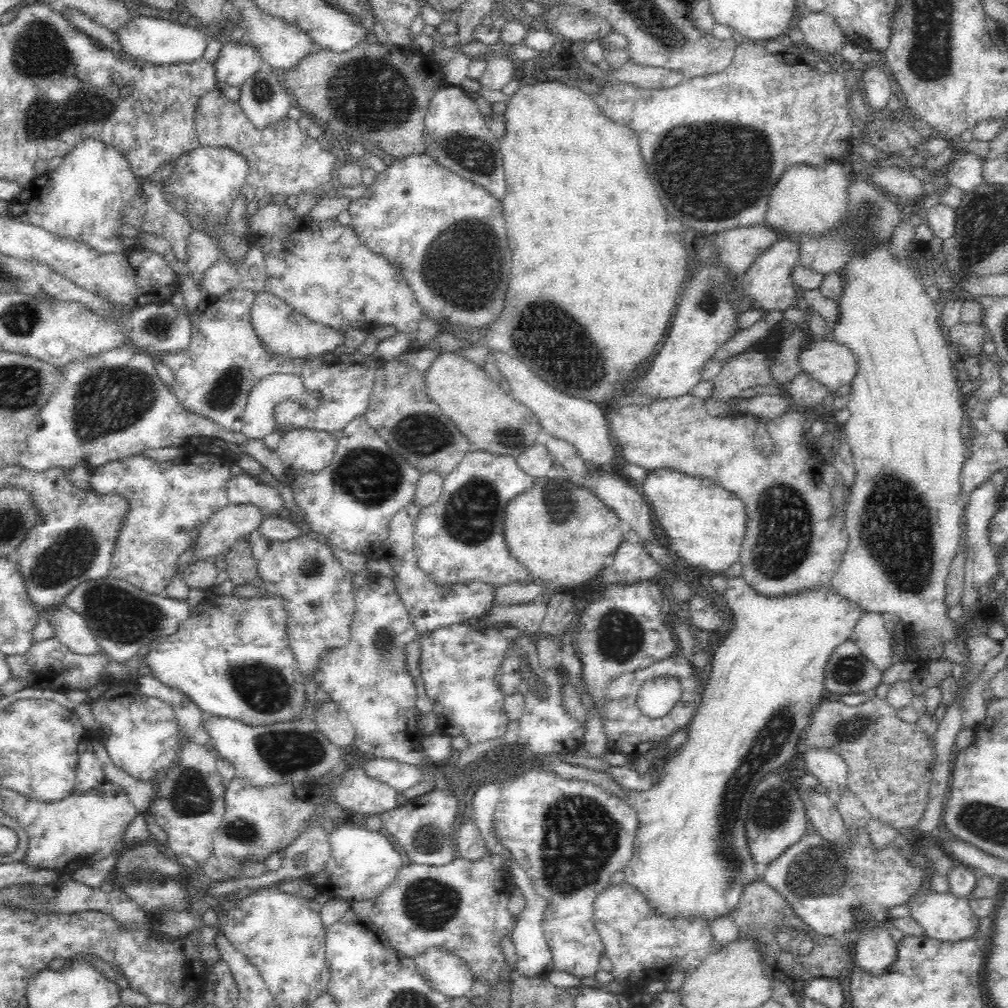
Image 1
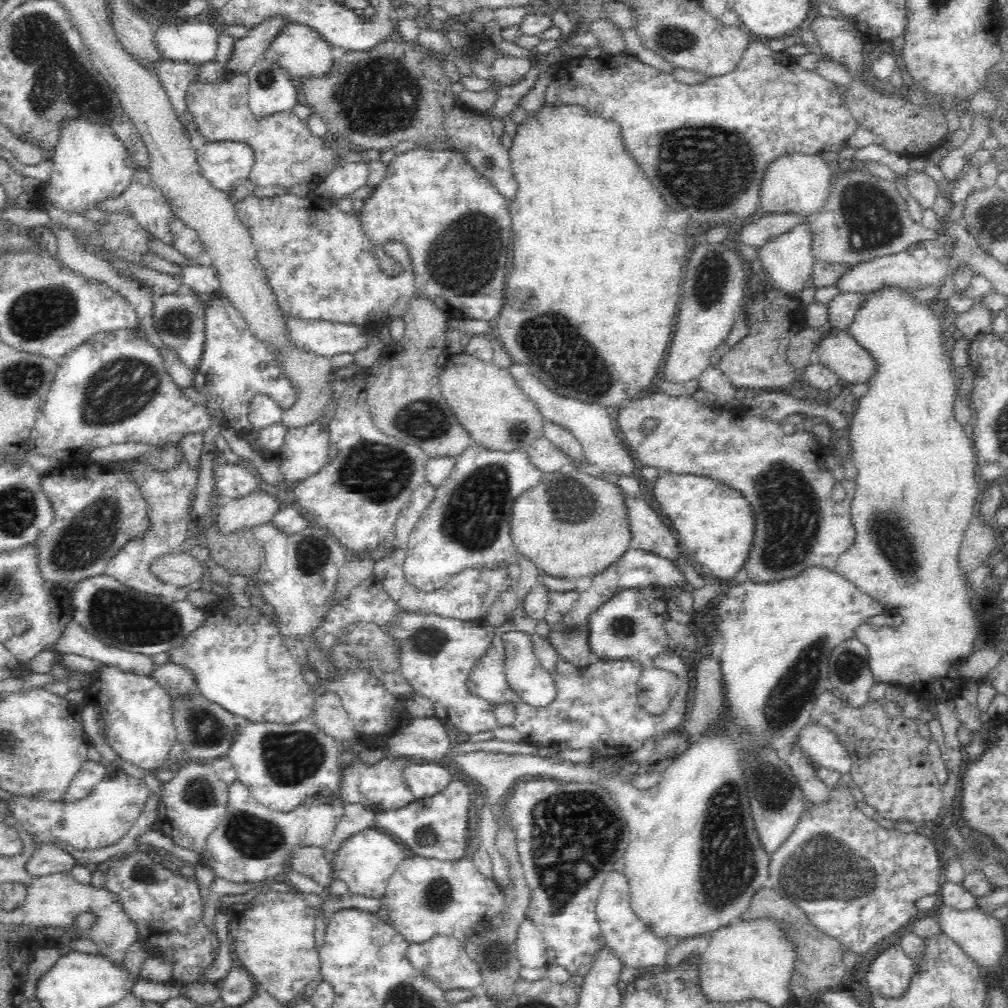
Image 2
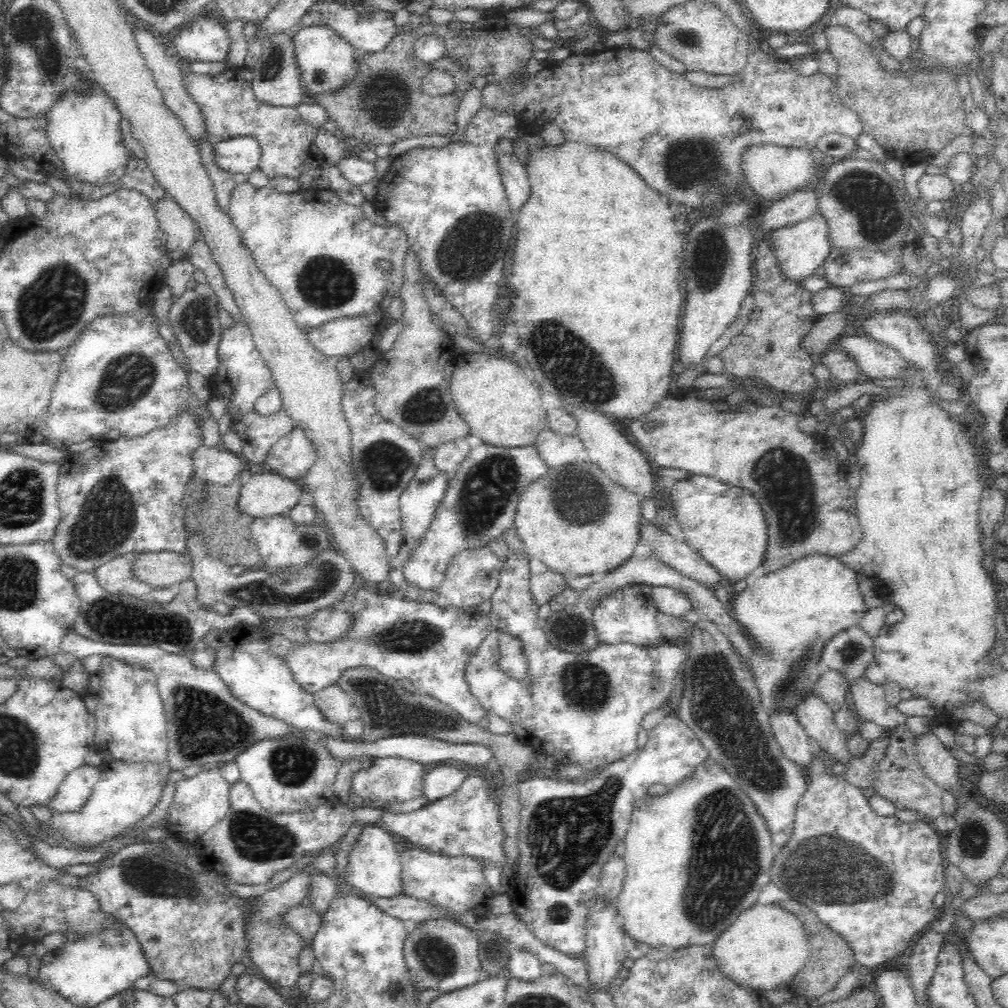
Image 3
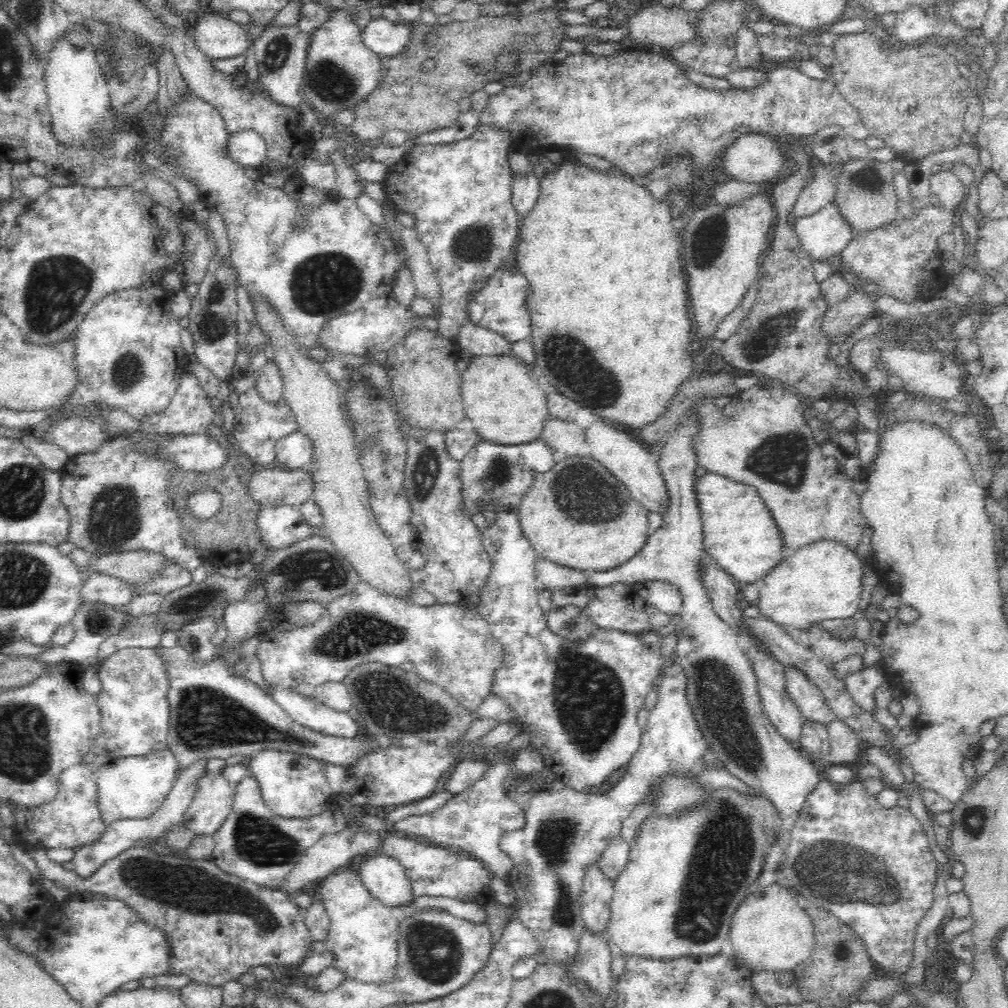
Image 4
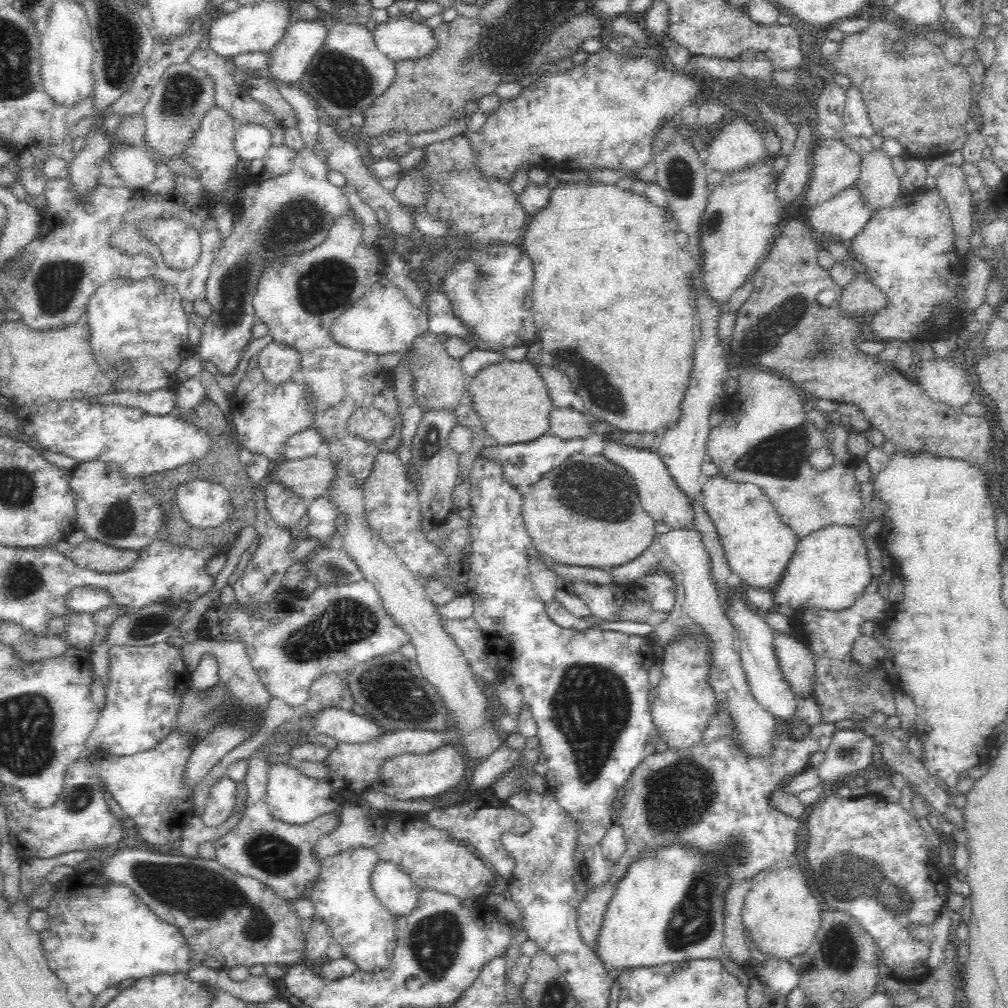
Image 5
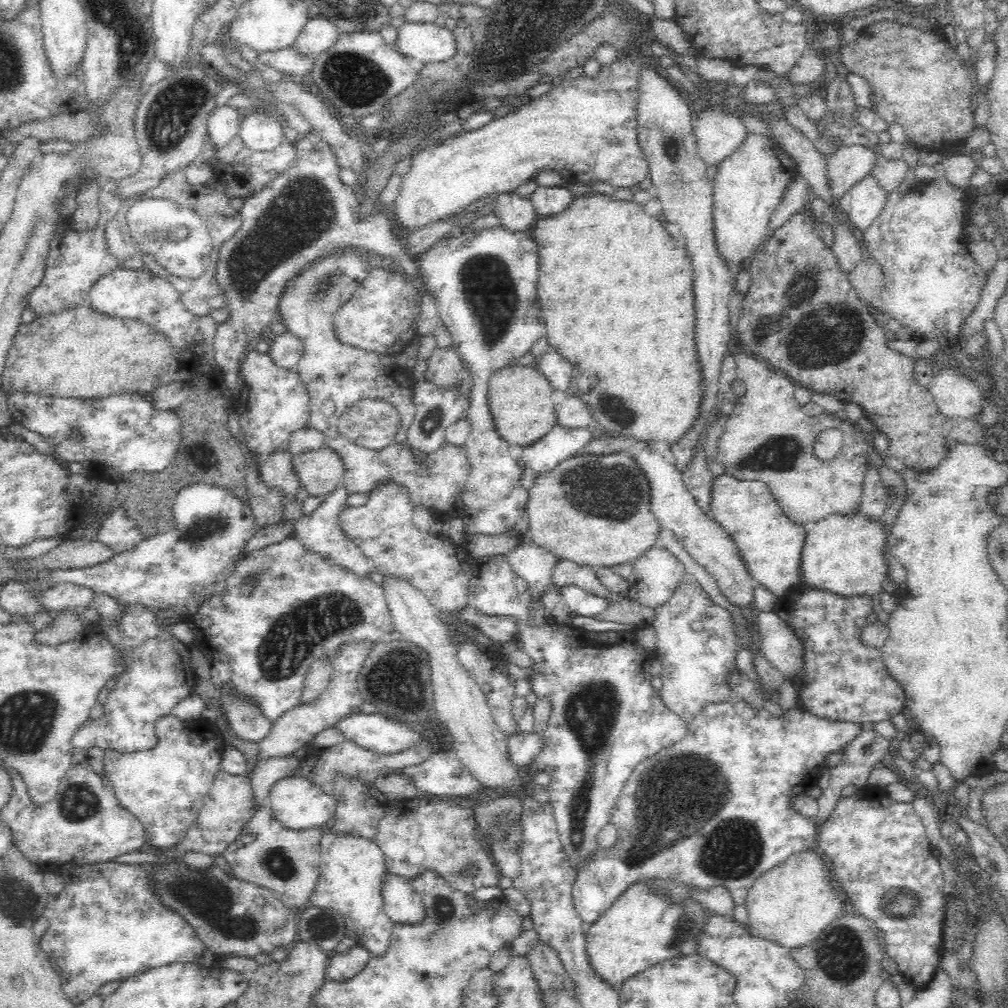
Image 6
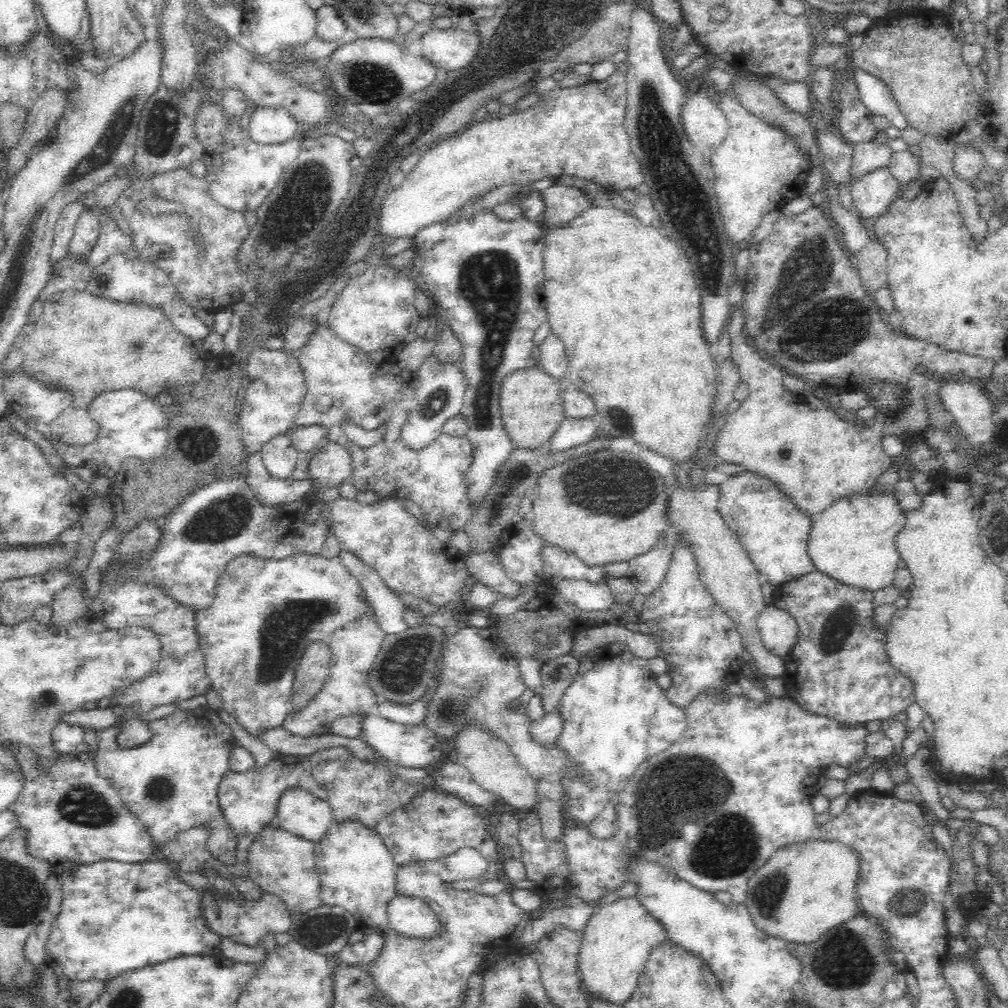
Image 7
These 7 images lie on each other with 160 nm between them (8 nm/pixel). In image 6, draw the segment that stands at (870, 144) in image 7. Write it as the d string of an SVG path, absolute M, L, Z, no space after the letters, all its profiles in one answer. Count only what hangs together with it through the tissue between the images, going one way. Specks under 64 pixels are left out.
M839 144L838 150L828 158L828 176L833 195L841 199L856 183L868 176L877 165L880 153L876 147Z

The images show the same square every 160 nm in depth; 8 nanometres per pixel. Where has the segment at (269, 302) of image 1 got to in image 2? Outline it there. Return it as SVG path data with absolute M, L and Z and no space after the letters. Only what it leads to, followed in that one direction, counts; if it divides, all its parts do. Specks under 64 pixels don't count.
M299 318L287 320L291 337L298 346L326 357L350 352L355 354L370 344L370 331L358 324L348 322L304 321Z

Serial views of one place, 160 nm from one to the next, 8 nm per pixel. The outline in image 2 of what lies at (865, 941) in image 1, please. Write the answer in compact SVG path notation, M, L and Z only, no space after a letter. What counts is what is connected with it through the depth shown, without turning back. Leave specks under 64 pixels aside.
M896 945L878 956L871 964L865 979L871 994L898 1002L910 988L915 974L915 967L910 958Z

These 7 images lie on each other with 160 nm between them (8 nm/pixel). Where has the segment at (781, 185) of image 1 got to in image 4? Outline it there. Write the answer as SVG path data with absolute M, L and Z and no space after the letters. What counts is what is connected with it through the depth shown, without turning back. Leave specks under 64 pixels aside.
M762 133L738 135L726 144L718 156L726 175L749 183L770 181L776 177L785 158L778 144Z

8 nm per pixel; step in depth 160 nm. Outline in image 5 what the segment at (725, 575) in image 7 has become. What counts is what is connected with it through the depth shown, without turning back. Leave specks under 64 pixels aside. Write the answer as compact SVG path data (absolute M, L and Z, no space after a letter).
M606 442L601 454L604 454L614 463L619 463L634 477L636 487L640 492L643 509L657 524L664 524L675 532L698 534L691 498L680 489L679 483L676 483L671 472L668 471L668 467L666 467L666 463L664 463L664 459L660 457L658 452L651 448L628 448L628 446L624 448L622 444Z

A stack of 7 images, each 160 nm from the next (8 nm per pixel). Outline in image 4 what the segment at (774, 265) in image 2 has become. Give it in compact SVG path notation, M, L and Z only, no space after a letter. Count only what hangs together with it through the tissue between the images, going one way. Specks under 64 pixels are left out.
M835 198L818 212L792 221L803 239L803 247L815 260L838 255L858 235Z

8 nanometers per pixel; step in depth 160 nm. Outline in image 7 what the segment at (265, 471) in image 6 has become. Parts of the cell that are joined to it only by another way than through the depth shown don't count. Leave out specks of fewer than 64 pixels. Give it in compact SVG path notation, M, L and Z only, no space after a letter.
M291 431L274 434L264 443L260 453L268 472L272 476L284 479L291 477L297 460L301 457L292 444Z

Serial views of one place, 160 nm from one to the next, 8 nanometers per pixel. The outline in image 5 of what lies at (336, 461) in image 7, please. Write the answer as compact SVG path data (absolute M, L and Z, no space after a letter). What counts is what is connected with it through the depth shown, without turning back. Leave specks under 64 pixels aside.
M314 454L303 458L281 459L275 464L273 473L304 499L318 499L331 491L338 479L336 470L336 462L332 459L318 458Z

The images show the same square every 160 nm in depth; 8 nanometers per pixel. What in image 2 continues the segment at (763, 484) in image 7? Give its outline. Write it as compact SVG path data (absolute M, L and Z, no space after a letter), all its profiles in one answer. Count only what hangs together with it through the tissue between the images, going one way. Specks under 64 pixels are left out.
M663 472L654 483L654 496L670 518L680 543L713 579L728 584L745 568L756 539L756 520L750 502L740 491L696 474Z

